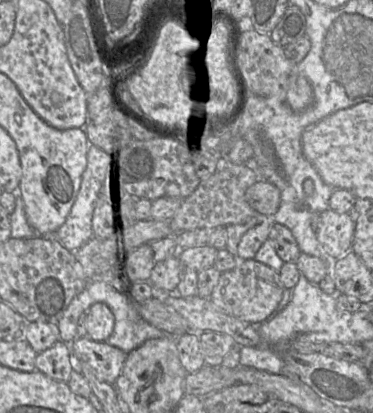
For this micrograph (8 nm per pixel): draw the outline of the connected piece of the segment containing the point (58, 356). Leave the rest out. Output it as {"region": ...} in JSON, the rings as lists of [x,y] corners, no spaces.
{"region":[[[59,340],[37,354],[35,368],[53,379],[67,382],[73,372],[71,357],[70,344]]]}

